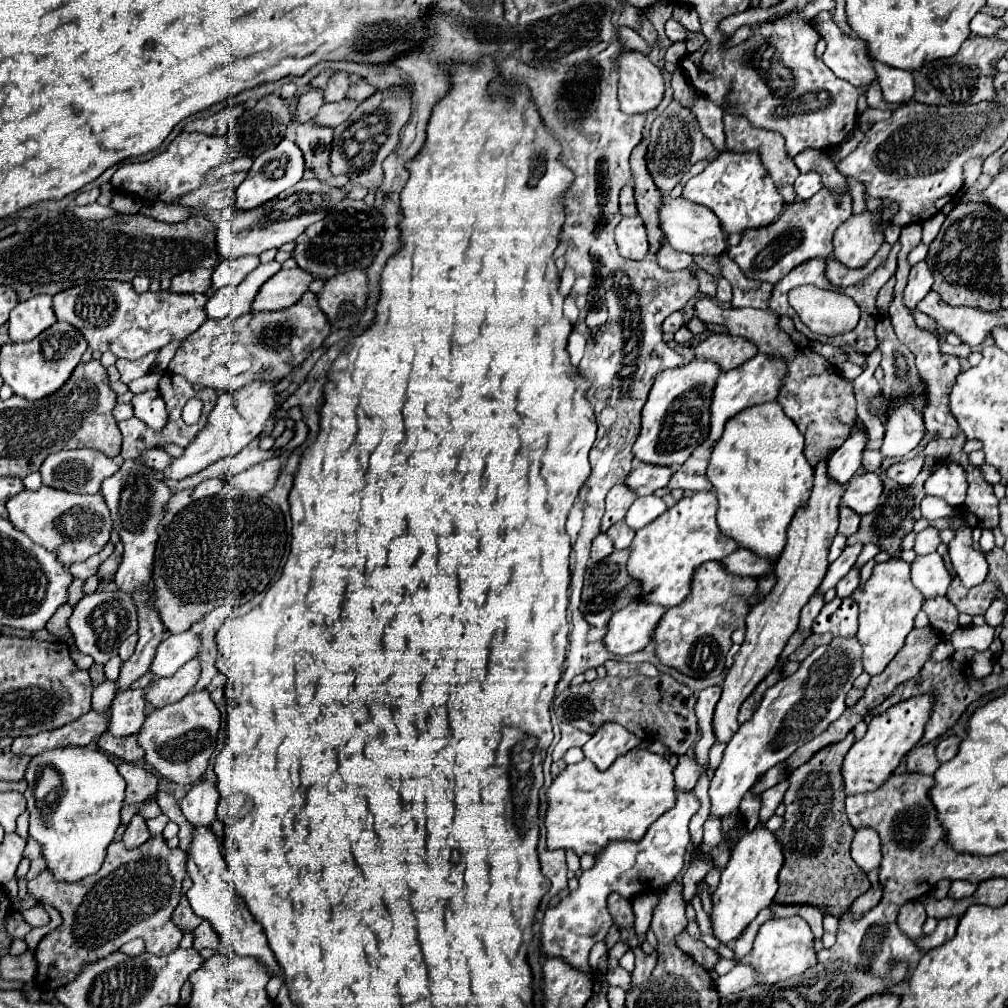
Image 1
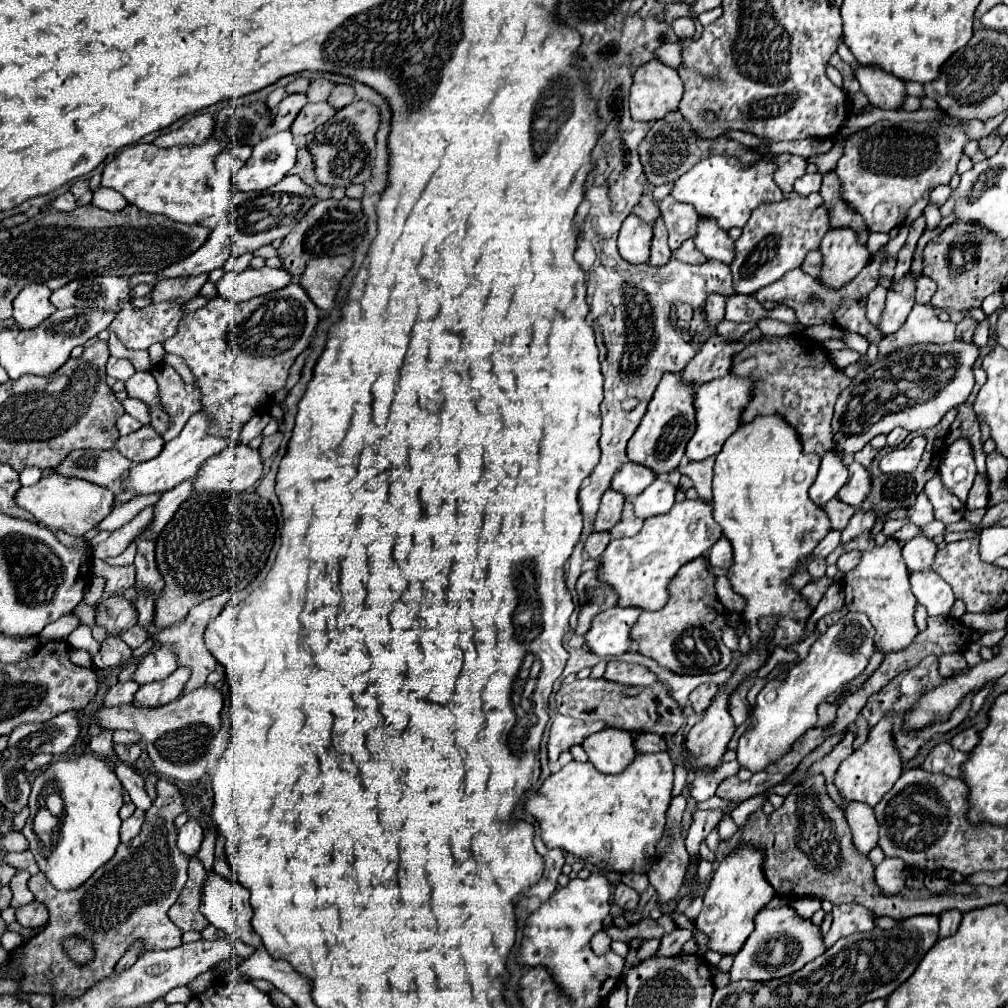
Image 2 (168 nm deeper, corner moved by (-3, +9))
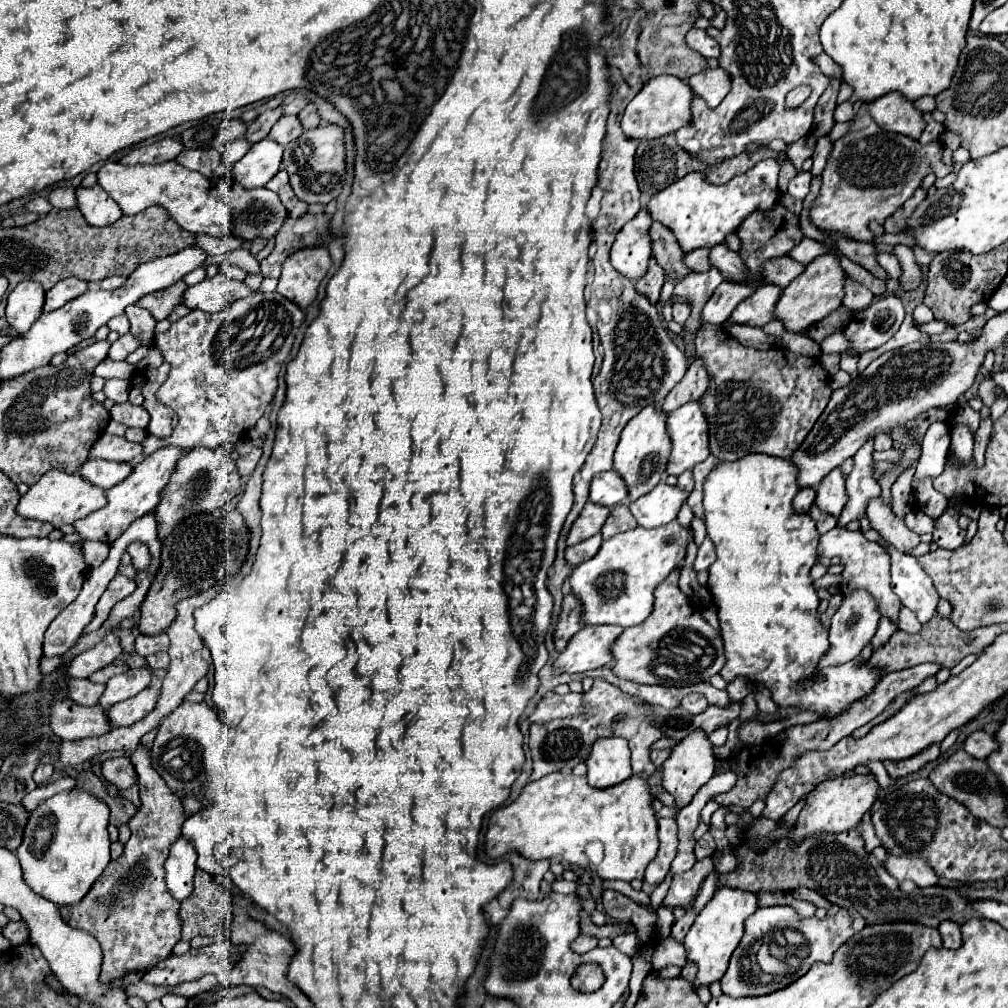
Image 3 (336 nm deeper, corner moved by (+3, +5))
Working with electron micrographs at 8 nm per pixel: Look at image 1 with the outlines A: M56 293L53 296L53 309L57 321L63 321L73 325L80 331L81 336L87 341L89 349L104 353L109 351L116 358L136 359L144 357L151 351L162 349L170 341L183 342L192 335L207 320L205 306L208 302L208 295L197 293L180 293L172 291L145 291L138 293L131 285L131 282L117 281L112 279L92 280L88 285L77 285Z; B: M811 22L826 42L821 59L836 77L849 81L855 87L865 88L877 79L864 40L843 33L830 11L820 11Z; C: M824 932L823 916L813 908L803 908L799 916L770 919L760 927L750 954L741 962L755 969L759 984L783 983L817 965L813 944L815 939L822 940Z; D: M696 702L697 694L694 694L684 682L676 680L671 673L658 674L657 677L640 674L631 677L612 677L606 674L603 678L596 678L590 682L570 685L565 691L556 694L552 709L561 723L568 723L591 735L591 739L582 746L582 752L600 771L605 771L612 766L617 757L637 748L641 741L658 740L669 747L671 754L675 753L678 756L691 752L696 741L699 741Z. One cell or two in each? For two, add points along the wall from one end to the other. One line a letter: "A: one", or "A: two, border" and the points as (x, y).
A: one
B: one
C: two, border (799, 915), (809, 926), (815, 938)
D: two, border (592, 735), (603, 723), (611, 721), (624, 726), (641, 740)

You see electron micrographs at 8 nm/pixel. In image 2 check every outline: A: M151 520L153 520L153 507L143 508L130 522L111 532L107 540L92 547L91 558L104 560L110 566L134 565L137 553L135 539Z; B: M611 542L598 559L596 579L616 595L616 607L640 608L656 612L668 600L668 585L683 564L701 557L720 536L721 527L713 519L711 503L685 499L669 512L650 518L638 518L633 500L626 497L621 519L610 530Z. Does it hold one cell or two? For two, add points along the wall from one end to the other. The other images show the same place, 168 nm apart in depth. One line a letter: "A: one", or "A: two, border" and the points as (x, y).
A: two, border (134, 540), (118, 555), (110, 555), (104, 560)
B: two, border (644, 519), (642, 526), (633, 535), (612, 539)

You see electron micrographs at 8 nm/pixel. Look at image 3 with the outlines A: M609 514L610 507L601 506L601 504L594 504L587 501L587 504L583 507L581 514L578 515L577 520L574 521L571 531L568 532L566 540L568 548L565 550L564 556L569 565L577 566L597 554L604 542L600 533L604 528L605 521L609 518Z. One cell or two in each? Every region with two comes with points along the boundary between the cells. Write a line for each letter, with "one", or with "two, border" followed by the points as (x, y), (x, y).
A: two, border (599, 533), (595, 533), (587, 539), (568, 546)

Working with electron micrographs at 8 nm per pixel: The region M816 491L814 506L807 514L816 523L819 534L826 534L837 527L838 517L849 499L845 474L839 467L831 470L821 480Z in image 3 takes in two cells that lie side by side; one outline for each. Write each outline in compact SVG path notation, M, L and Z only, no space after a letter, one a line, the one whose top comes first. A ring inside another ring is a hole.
M839 467L828 472L827 476L821 480L820 485L816 487L816 491L814 505L831 516L839 517L849 499L846 490L846 477Z
M817 505L811 506L808 516L811 517L816 523L816 528L819 534L826 534L837 527L838 517L834 517L828 514L828 512L821 511Z

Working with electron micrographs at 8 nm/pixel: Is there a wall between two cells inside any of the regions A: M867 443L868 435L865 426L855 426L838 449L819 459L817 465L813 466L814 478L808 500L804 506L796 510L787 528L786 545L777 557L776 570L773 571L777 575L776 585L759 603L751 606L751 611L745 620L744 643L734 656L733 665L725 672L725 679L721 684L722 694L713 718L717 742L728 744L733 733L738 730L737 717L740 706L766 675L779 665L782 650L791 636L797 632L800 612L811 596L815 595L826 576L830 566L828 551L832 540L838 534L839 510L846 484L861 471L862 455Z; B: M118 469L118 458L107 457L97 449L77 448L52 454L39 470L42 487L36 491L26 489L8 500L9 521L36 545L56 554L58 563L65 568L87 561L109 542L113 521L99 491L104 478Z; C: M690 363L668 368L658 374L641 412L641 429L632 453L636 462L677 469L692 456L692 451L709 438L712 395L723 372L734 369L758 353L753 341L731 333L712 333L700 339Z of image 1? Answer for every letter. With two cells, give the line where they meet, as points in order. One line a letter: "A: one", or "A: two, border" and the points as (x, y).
A: two, border (831, 454), (826, 464), (827, 472), (833, 478), (845, 484)
B: two, border (43, 484), (73, 492), (98, 493)
C: two, border (693, 356), (714, 360), (722, 372)

